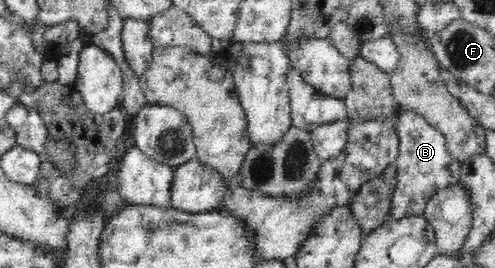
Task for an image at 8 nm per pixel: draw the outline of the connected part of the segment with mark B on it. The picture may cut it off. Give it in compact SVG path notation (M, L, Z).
M402 109L396 118L396 134L399 140L397 165L397 183L393 197L392 219L404 216L423 215L428 201L446 188L459 181L461 161L448 150L447 137L427 121L420 112Z

